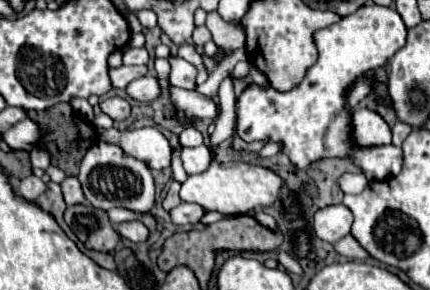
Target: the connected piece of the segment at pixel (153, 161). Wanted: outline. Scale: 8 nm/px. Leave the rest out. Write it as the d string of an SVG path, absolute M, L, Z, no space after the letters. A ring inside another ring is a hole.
M136 128L136 130L98 130L100 138L110 144L118 144L126 154L136 160L146 162L152 170L162 170L170 166L172 148L168 140L156 128Z

